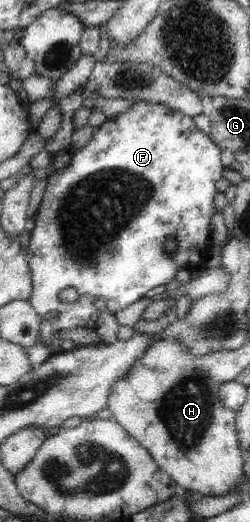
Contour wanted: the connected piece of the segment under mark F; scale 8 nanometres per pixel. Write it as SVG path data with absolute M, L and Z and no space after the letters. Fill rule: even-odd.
M140 101L132 104L130 108L118 112L110 119L106 119L99 127L95 128L94 134L87 144L79 149L73 150L74 156L70 160L70 164L66 164L64 168L56 170L47 176L45 190L42 192L42 202L38 211L34 215L35 226L32 230L30 241L24 255L28 261L31 272L31 297L27 300L31 307L34 308L38 316L46 316L48 312L57 312L57 317L48 319L42 318L39 324L38 336L36 343L48 342L51 340L50 354L56 355L64 352L62 348L62 339L58 332L62 330L72 330L72 328L86 327L96 328L96 322L100 318L100 310L94 307L96 298L104 298L106 300L106 308L110 314L116 316L116 312L124 310L126 306L130 306L133 302L138 302L146 296L148 290L156 288L156 286L164 286L168 282L172 282L176 278L176 272L179 270L189 270L202 266L208 258L210 247L210 219L219 212L214 206L214 195L216 194L216 180L222 178L222 171L226 168L222 166L220 155L222 147L212 143L210 137L200 131L192 121L192 117L182 114L180 111L168 108L164 103L153 103L148 101ZM168 240L176 240L176 251L170 255L164 244ZM66 288L76 288L79 301L75 303L65 303L60 300L60 292Z

